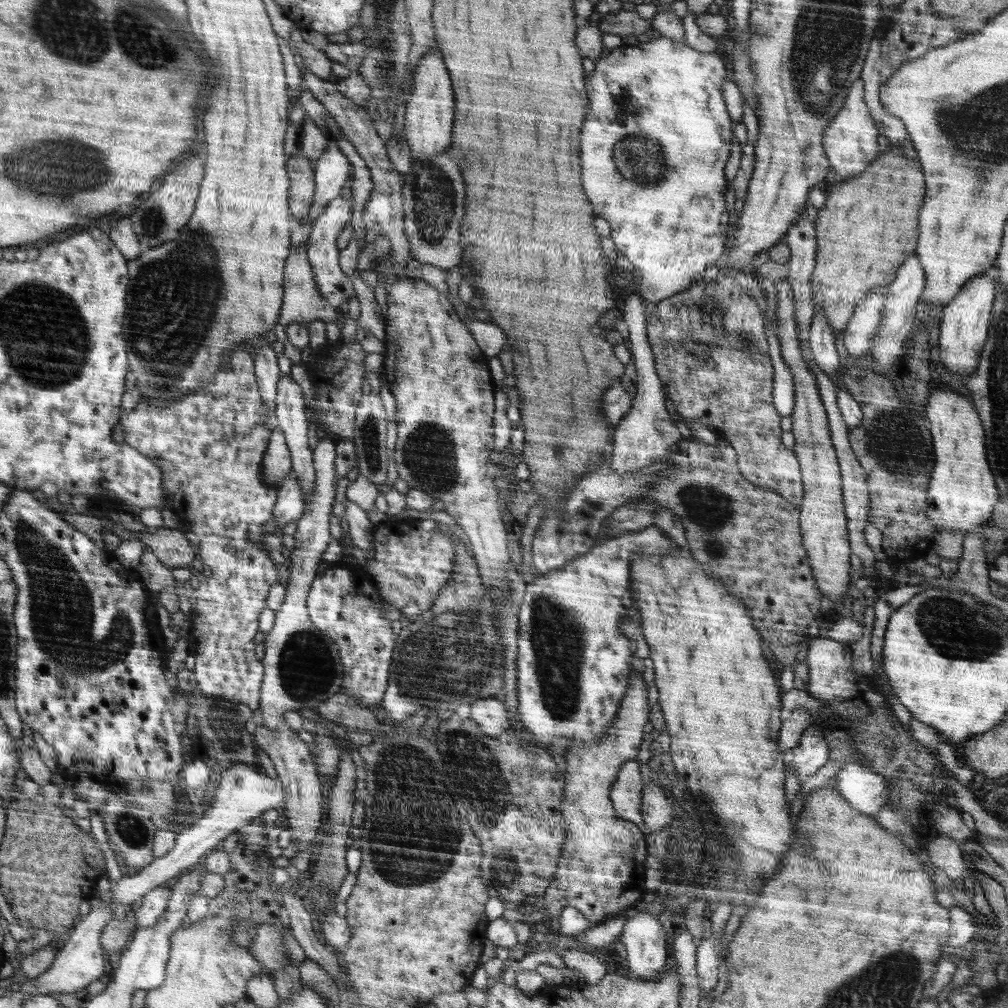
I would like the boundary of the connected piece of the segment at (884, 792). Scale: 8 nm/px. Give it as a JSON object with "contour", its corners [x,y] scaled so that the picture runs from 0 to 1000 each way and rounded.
{"contour":[[[841,757],[830,765],[824,778],[841,798],[858,809],[873,806],[881,792],[881,776],[867,763],[853,757]]]}

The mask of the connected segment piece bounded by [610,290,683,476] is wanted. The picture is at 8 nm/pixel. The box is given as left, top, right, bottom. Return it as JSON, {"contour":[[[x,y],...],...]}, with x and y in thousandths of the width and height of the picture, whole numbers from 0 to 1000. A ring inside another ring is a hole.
{"contour":[[[632,288],[617,297],[614,313],[624,325],[624,337],[627,343],[626,356],[632,368],[632,390],[624,408],[614,417],[608,426],[608,451],[605,468],[612,471],[627,471],[636,464],[649,460],[653,455],[660,456],[670,440],[678,437],[665,411],[661,407],[658,381],[654,376],[650,355],[642,334],[642,315],[640,306],[643,300]]]}

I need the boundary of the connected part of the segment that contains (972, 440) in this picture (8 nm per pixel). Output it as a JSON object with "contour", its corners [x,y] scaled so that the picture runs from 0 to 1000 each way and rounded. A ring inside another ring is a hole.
{"contour":[[[928,379],[915,409],[921,417],[929,454],[919,489],[919,510],[935,525],[957,531],[978,520],[992,491],[979,457],[975,421],[962,394]]]}

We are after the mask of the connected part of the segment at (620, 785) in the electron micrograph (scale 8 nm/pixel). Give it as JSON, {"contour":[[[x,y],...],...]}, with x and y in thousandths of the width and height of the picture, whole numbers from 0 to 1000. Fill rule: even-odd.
{"contour":[[[627,753],[622,755],[614,764],[613,774],[606,780],[605,794],[609,804],[617,813],[630,815],[639,828],[645,829],[647,825],[639,819],[639,813],[635,806],[636,786],[640,775],[635,769],[635,755]]]}

